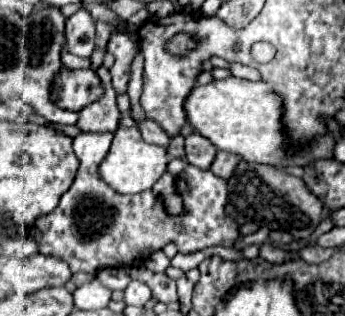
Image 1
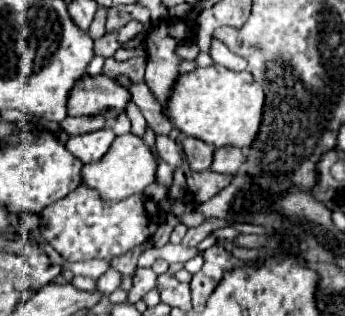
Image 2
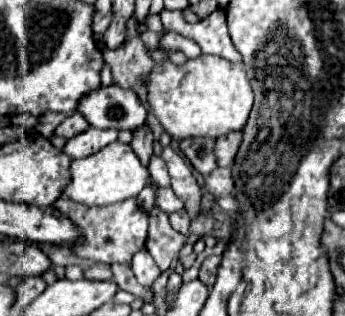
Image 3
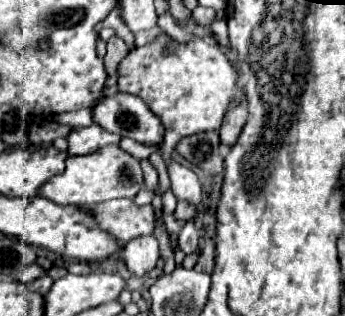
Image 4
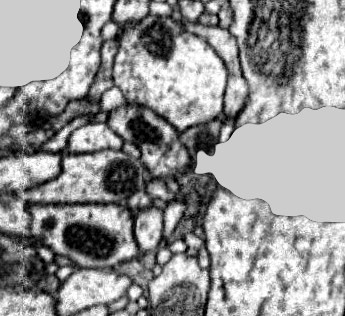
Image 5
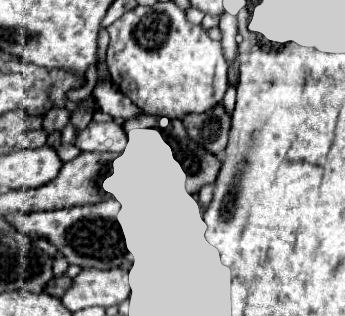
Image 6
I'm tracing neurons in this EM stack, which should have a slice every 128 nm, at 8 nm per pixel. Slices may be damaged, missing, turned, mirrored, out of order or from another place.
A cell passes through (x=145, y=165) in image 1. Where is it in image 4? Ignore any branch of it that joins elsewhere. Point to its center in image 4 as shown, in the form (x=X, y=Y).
(x=108, y=174)

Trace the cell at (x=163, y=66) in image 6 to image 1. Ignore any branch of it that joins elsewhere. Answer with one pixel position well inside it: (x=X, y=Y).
(x=246, y=118)

